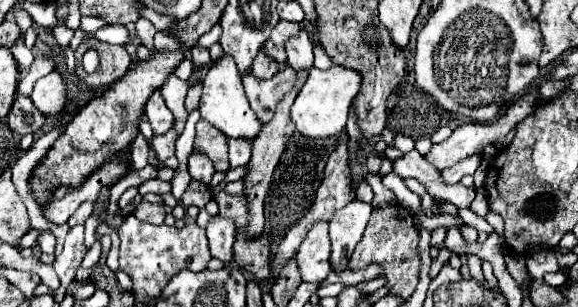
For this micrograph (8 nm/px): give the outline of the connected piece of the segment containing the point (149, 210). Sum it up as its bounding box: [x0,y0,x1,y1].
[134,200,166,224]

